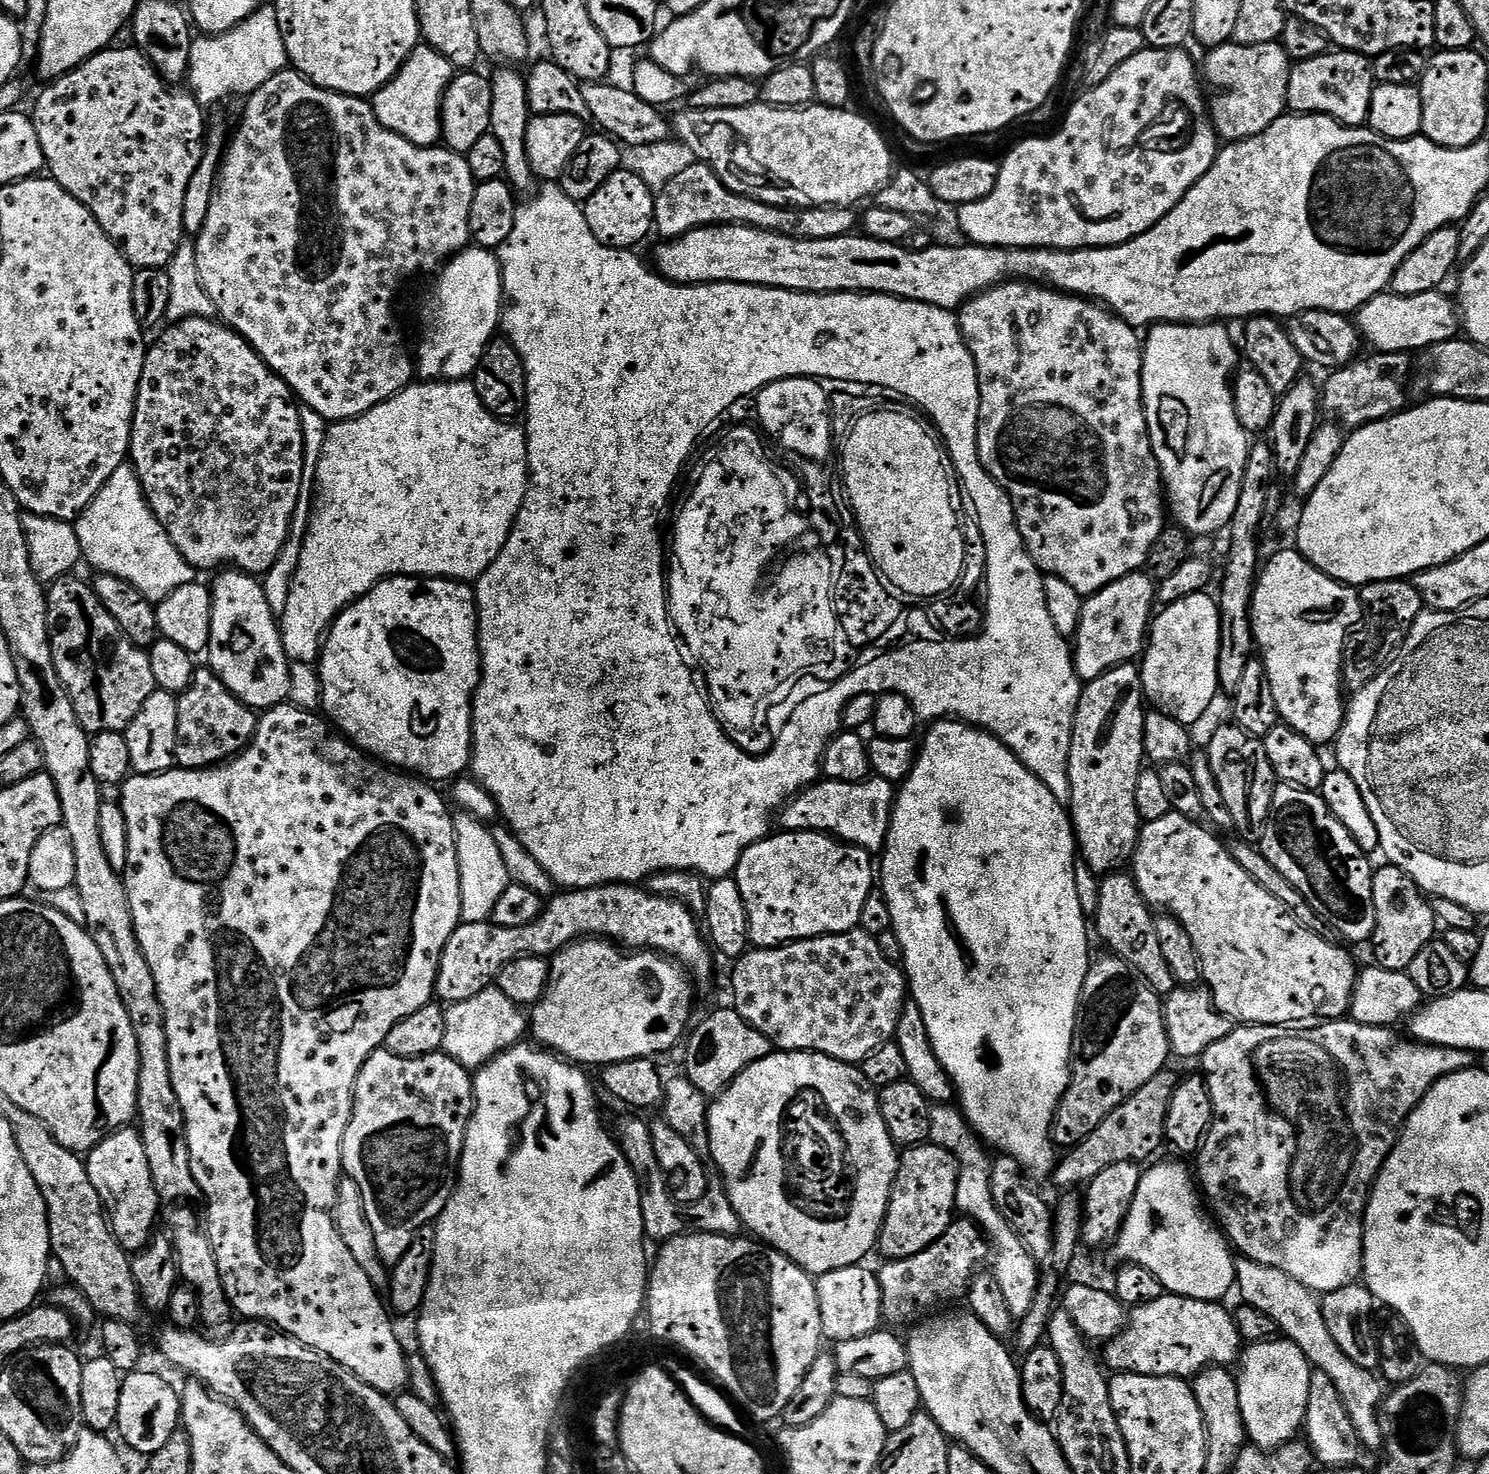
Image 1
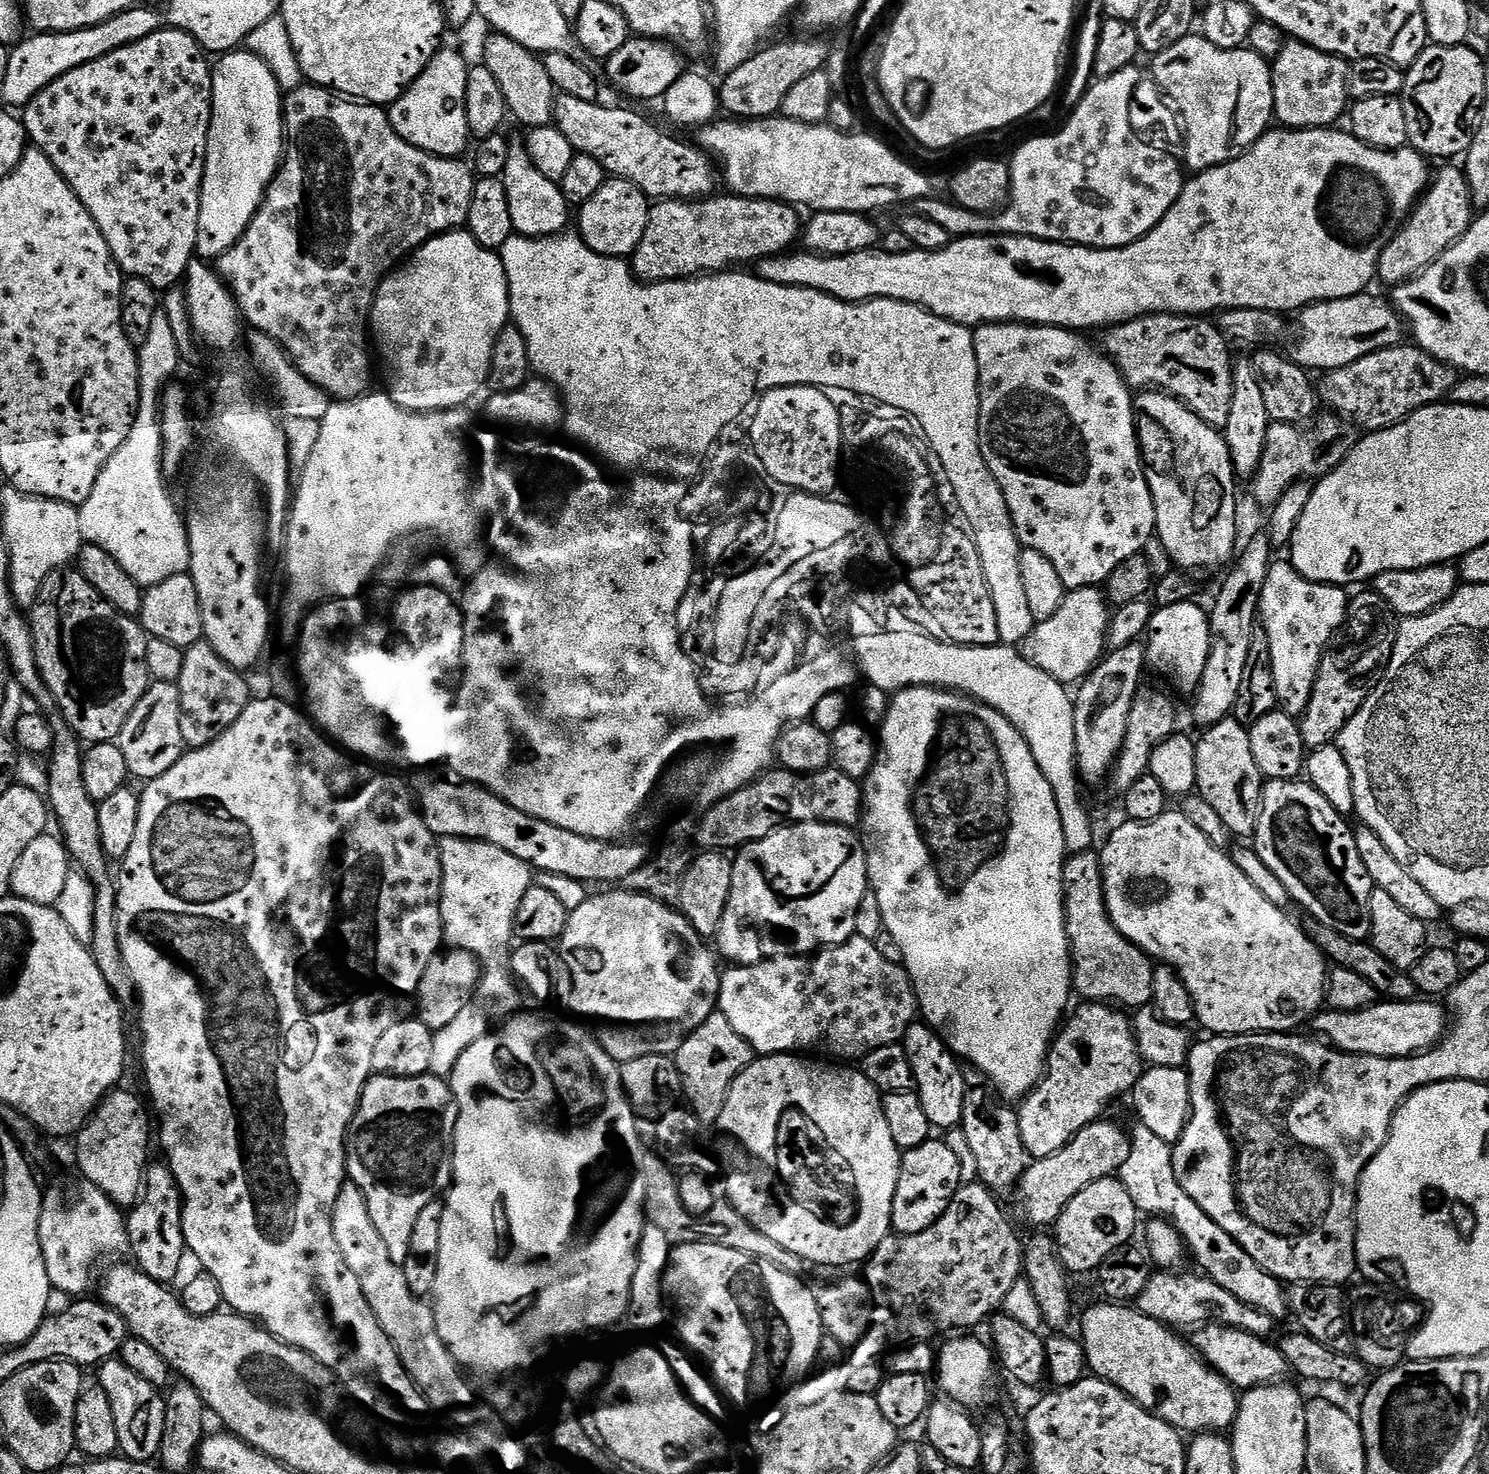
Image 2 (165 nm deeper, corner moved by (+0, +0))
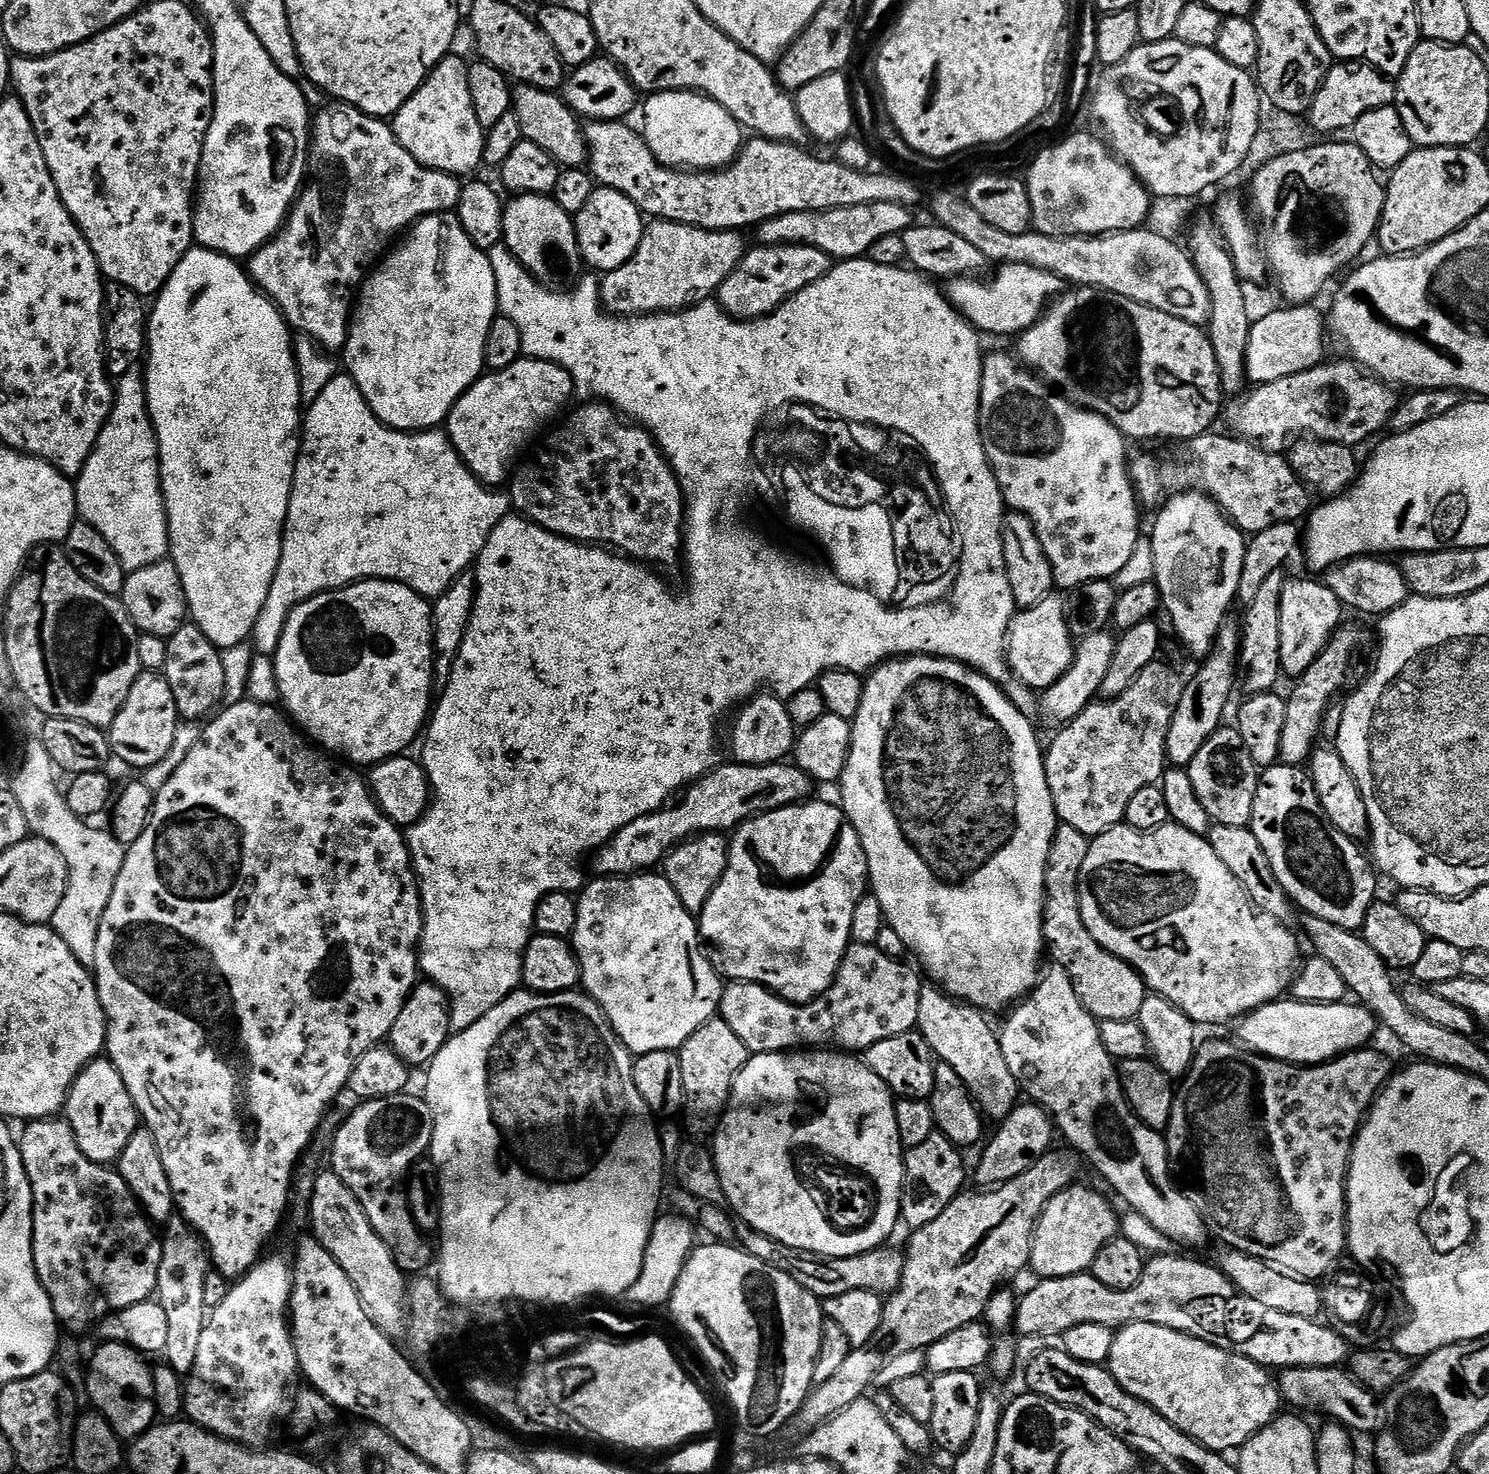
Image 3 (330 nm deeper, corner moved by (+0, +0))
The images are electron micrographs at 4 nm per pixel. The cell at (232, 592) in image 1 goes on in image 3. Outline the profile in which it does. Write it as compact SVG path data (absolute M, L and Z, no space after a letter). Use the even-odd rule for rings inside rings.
M189 248L188 253L178 262L174 274L170 274L170 278L165 282L163 290L155 297L154 303L156 305L151 305L148 317L148 343L142 371L148 413L156 431L160 455L160 489L164 495L164 509L168 519L168 550L172 564L182 578L191 623L198 625L202 634L206 634L212 644L223 650L243 644L251 637L258 622L258 614L262 614L262 606L266 606L266 594L270 594L270 586L274 582L274 574L278 570L282 554L284 523L288 517L294 470L296 459L300 457L302 439L300 374L293 352L294 336L279 306L253 282L245 265L231 256L212 252L208 248Z

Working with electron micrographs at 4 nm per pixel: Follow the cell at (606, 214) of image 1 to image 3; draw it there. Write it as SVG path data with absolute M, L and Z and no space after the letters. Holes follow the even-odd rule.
M597 187L594 194L590 194L590 202L582 206L582 210L574 218L576 221L576 237L580 247L580 258L597 273L618 270L632 257L634 250L638 250L638 242L642 242L642 234L646 227L645 217L640 208L626 194L613 188Z

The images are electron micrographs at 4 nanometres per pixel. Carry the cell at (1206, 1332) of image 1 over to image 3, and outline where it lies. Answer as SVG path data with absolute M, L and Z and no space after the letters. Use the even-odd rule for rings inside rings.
M1343 1367L1338 1368L1286 1368L1279 1373L1278 1387L1283 1403L1293 1404L1293 1409L1300 1410L1303 1404L1309 1404L1312 1408L1321 1408L1324 1412L1329 1412L1331 1419L1337 1424L1343 1424L1345 1428L1356 1432L1369 1432L1375 1434L1382 1427L1382 1404L1375 1392L1366 1390L1352 1376L1351 1371Z

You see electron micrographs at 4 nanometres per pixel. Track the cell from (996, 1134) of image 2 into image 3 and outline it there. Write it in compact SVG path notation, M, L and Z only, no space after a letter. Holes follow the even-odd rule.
M925 983L920 989L916 1028L926 1038L937 1061L954 1066L954 1074L962 1078L981 1113L989 1121L999 1122L1013 1112L1022 1093L1002 1054L997 1029L988 1020L991 1019L980 1009L955 1000L935 983Z

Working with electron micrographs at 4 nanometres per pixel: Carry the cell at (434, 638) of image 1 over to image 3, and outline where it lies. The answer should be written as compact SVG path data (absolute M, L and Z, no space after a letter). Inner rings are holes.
M357 580L344 588L333 592L323 592L306 602L302 602L288 615L278 650L274 657L280 700L287 715L302 729L309 741L315 742L323 751L336 758L343 758L349 765L371 766L389 760L409 751L408 747L425 731L434 707L434 661L436 652L432 648L432 604L425 597L418 595L410 586L393 580Z

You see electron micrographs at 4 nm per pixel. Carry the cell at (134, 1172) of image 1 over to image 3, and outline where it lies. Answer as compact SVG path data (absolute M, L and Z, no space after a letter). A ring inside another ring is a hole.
M97 1058L80 1071L68 1091L66 1119L86 1158L109 1166L119 1161L126 1142L130 1142L137 1130L138 1113L130 1090L126 1090L126 1082L122 1082L122 1074L118 1074L111 1060Z

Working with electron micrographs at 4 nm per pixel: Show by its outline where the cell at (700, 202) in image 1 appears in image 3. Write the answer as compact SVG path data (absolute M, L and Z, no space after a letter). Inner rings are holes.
M653 219L645 227L638 250L618 270L603 273L600 280L600 301L607 311L618 316L650 316L653 312L679 312L700 304L713 294L719 293L722 282L742 262L746 243L739 231L715 232L689 224Z

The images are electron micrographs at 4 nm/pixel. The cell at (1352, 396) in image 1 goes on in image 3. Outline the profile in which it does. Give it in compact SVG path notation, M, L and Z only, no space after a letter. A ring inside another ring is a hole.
M1216 430L1203 432L1198 438L1187 441L1185 448L1188 449L1185 450L1181 460L1160 461L1156 456L1133 455L1130 460L1132 485L1136 487L1136 498L1141 505L1145 509L1156 510L1169 496L1181 490L1199 490L1205 496L1212 497L1212 501L1219 506L1221 512L1245 534L1270 530L1270 526L1279 524L1296 524L1309 515L1314 504L1310 489L1296 477L1291 463L1281 453L1270 452L1267 448L1262 448L1235 434L1219 436L1218 432Z

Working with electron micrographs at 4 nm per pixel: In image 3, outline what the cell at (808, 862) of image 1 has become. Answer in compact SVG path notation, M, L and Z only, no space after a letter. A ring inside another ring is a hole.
M816 799L791 804L773 812L762 812L759 816L753 816L751 820L745 820L739 828L735 829L730 836L726 874L722 874L722 882L714 886L714 894L710 894L710 902L706 902L706 906L698 914L700 935L703 943L710 949L708 960L725 981L741 980L747 984L761 984L764 988L771 988L776 995L792 1004L809 1004L834 982L842 958L849 944L853 943L854 906L858 906L858 902L865 896L866 889L869 887L868 863L866 854L862 850L862 842L858 838L858 830L854 830L854 826L848 821L848 815L844 813L843 807Z

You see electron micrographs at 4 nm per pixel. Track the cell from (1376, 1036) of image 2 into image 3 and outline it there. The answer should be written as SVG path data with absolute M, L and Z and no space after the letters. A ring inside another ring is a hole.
M1281 998L1256 1008L1238 1021L1239 1043L1249 1052L1269 1056L1287 1064L1311 1066L1327 1064L1345 1052L1363 1049L1378 1029L1378 1021L1370 1009L1359 1002L1311 1004L1295 998Z

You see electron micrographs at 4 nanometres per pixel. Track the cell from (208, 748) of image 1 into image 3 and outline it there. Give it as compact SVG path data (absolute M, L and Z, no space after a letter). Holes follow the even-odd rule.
M185 622L173 636L167 637L167 642L168 661L162 675L168 681L170 694L174 694L174 706L176 707L177 717L184 722L200 722L205 718L211 717L224 704L226 670L222 670L221 649L212 644L210 638L206 638L206 634L202 634L202 630L198 625L191 622Z

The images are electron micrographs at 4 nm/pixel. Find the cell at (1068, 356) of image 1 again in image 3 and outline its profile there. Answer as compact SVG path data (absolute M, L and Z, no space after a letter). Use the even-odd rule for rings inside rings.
M1011 351L1008 352L992 352L984 356L984 369L980 383L980 437L992 472L996 475L1000 493L1004 496L1005 505L1011 511L1026 514L1026 518L1030 518L1030 522L1036 527L1038 542L1042 542L1042 550L1046 550L1046 558L1050 558L1054 585L1057 589L1071 590L1080 588L1092 580L1112 580L1122 570L1122 566L1129 561L1130 554L1134 553L1135 544L1142 537L1142 532L1139 531L1142 505L1136 498L1136 487L1132 485L1130 451L1128 452L1129 445L1126 443L1126 437L1110 423L1108 417L1100 416L1089 408L1082 408L1072 403L1067 396L1057 394L1035 372L1021 364Z

